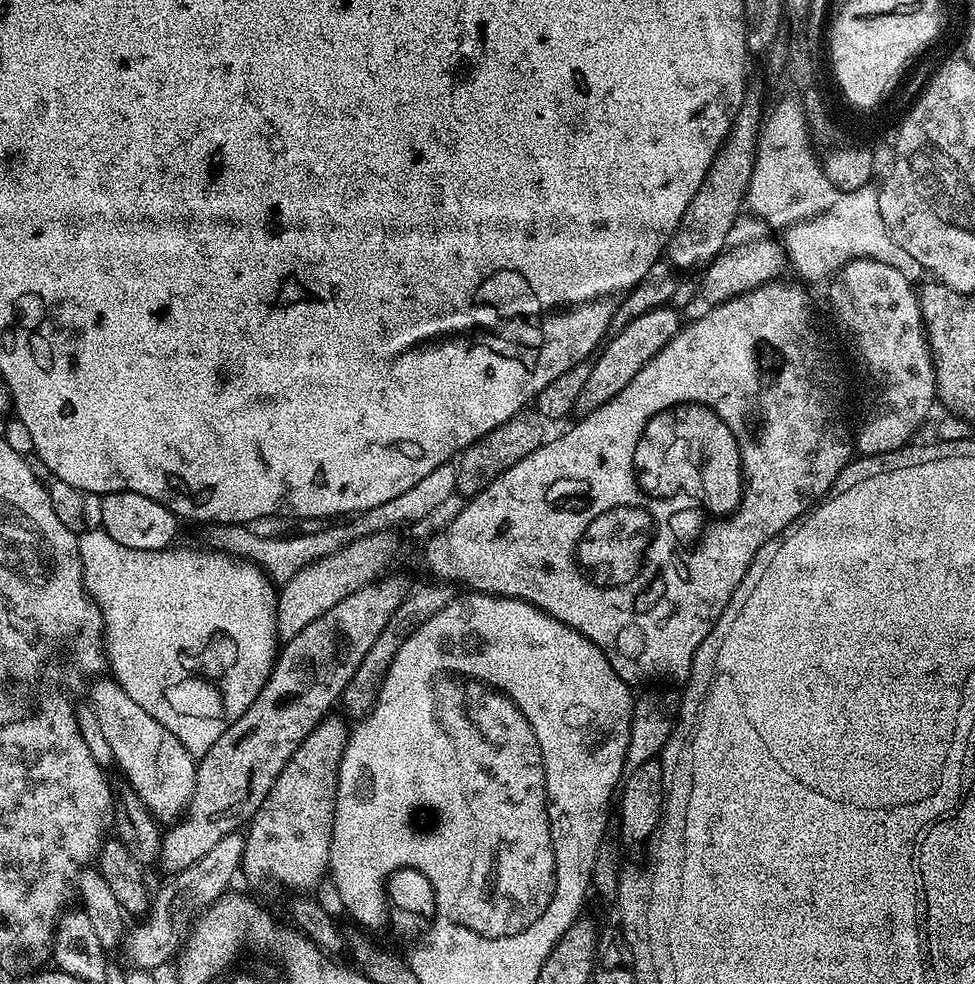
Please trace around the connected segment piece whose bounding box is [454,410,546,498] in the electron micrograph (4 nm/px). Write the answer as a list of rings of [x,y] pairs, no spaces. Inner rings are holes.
[[[525,410],[504,422],[502,426],[490,430],[490,434],[477,438],[469,448],[465,448],[460,453],[455,461],[457,493],[460,496],[464,495],[464,498],[477,496],[482,490],[486,490],[486,486],[493,484],[499,476],[506,474],[506,470],[514,466],[514,462],[522,462],[526,454],[534,454],[534,450],[538,450],[546,443],[544,427],[546,427],[546,421],[539,412]]]

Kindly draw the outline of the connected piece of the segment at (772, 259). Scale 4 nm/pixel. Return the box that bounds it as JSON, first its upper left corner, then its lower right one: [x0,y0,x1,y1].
[700,216,785,306]

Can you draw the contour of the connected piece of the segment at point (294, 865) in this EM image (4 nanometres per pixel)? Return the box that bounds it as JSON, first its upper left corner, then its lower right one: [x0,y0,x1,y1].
[243,714,350,894]

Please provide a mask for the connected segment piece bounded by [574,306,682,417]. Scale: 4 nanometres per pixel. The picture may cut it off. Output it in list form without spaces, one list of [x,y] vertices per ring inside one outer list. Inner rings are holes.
[[[672,306],[655,308],[630,322],[626,327],[615,333],[616,337],[599,349],[597,360],[591,361],[592,369],[590,378],[586,378],[586,386],[582,386],[582,394],[578,394],[574,412],[577,417],[589,416],[598,406],[610,402],[622,390],[626,390],[628,383],[659,354],[668,343],[679,334],[682,327],[682,319]]]

